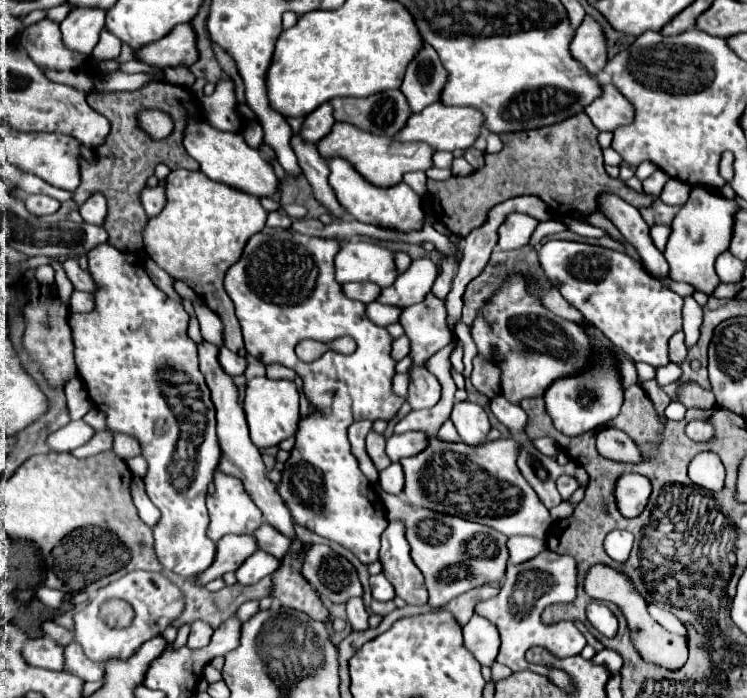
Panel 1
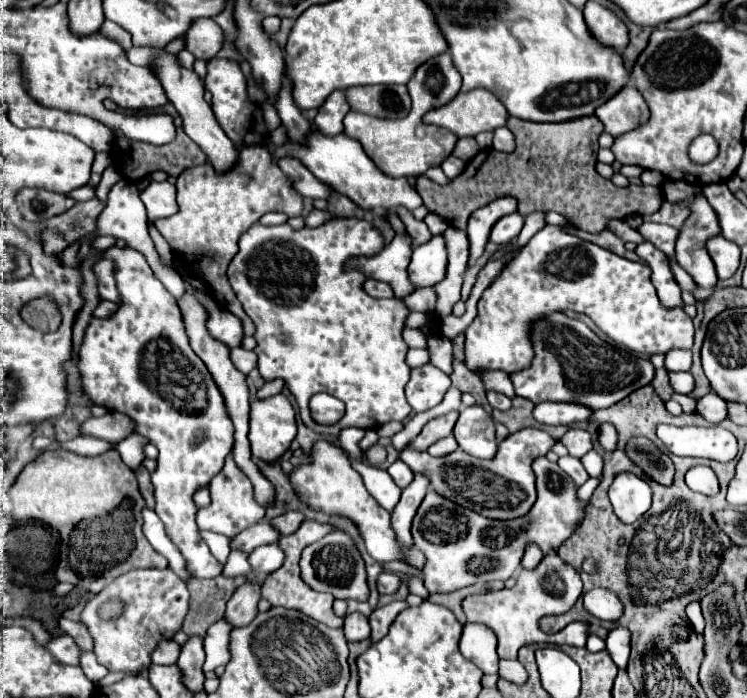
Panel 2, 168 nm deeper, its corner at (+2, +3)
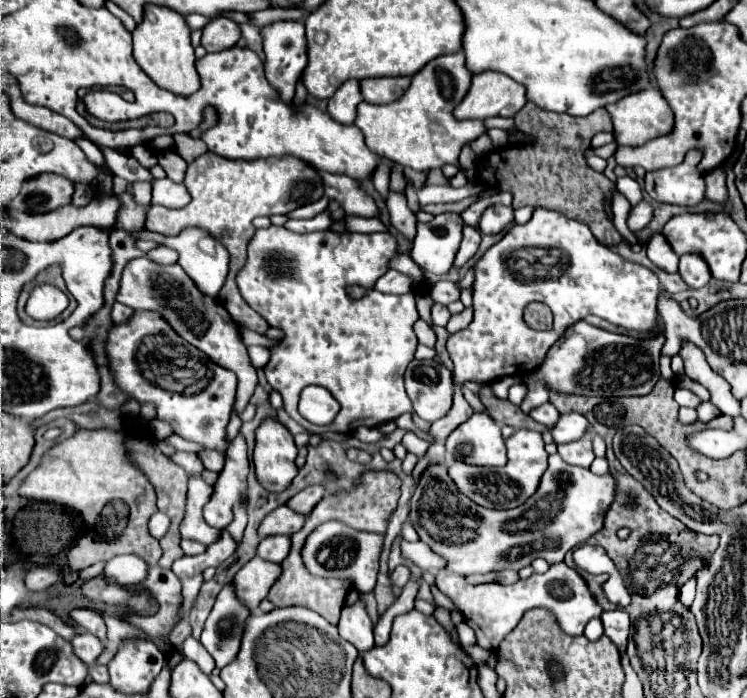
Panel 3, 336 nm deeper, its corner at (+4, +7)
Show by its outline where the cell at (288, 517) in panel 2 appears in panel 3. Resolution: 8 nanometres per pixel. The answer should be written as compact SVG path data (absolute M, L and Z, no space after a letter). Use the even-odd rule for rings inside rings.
M311 485L303 491L299 491L295 497L291 497L287 501L287 507L291 507L295 513L301 513L301 515L309 515L313 505L317 505L321 501L325 493L325 487L323 485Z

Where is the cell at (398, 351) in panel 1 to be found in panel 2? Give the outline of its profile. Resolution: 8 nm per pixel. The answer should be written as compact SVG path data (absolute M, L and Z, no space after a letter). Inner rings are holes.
M407 327L403 331L403 339L407 341L409 347L421 347L421 349L427 347L427 337L425 337L425 333L421 329L409 329Z

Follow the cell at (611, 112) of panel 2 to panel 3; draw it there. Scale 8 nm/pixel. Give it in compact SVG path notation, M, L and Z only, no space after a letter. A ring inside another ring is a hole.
M655 87L643 89L641 93L631 93L629 97L623 97L613 105L605 105L605 109L611 115L613 133L619 145L643 145L653 137L669 133L669 129L673 127L673 111Z

